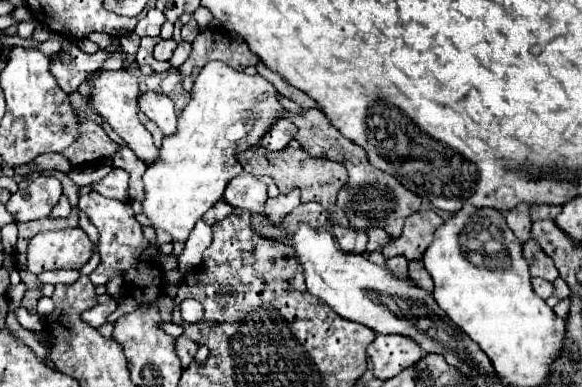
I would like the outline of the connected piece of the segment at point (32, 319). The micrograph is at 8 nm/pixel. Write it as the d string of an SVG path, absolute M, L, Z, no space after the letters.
M18 308L16 316L18 316L18 322L32 332L42 332L46 328L46 322L38 314L28 314L24 308Z

